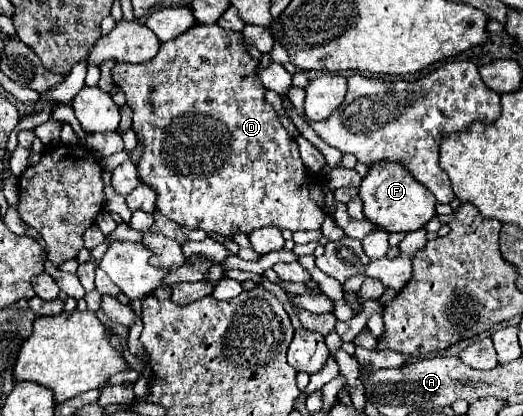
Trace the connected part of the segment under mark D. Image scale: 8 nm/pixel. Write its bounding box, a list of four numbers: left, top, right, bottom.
[113,24,325,238]

